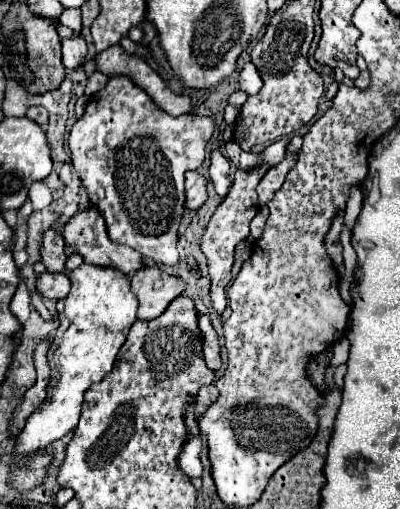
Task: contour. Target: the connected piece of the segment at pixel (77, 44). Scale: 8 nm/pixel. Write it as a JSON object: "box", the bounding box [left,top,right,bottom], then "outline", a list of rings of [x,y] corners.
{"box":[62,38,88,68],"outline":[[[68,38],[62,42],[62,62],[66,68],[78,68],[88,54],[88,46],[84,38]]]}

